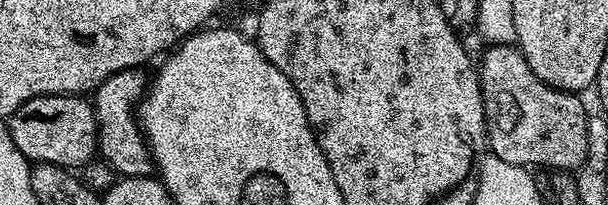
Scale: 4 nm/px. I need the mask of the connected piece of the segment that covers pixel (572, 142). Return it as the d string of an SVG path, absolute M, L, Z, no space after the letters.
M516 45L512 46L489 46L485 54L479 60L479 73L481 75L481 95L485 101L485 129L487 131L487 146L491 151L492 157L507 160L507 164L515 164L526 168L533 166L550 166L550 171L568 170L576 171L585 163L587 150L589 148L589 136L587 128L589 127L590 115L585 114L585 106L580 102L576 93L567 90L556 90L555 87L549 86L543 80L539 80L539 76L535 76L535 72L531 72L531 64L527 64L527 60L521 55L520 49Z

